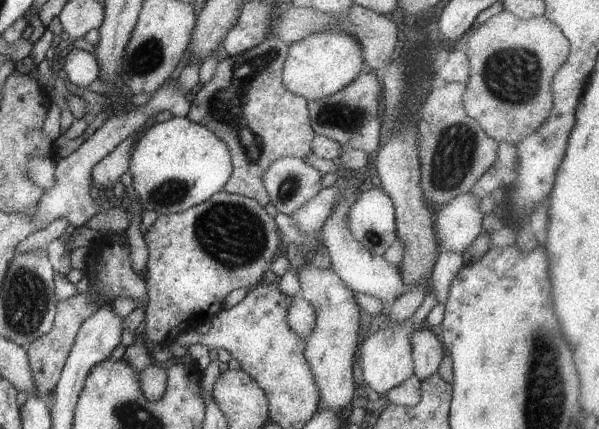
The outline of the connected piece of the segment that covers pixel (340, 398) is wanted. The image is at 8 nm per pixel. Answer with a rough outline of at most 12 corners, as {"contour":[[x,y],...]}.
{"contour":[[330,268],[298,274],[314,309],[303,360],[317,408],[353,397],[355,294]]}

